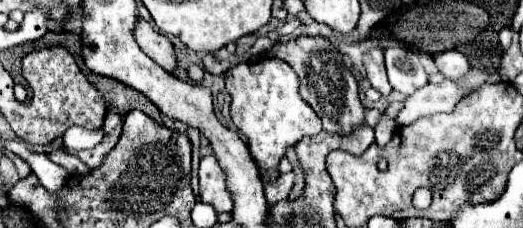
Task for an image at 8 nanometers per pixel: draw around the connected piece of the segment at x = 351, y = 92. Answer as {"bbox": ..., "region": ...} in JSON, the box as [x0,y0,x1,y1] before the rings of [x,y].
{"bbox":[268,37,364,135],"region":[[[298,37],[288,43],[274,45],[268,57],[280,57],[300,77],[300,93],[312,105],[316,115],[322,119],[324,131],[332,135],[350,135],[364,125],[364,107],[358,99],[358,85],[348,67],[342,61],[342,53],[322,37]]]}

